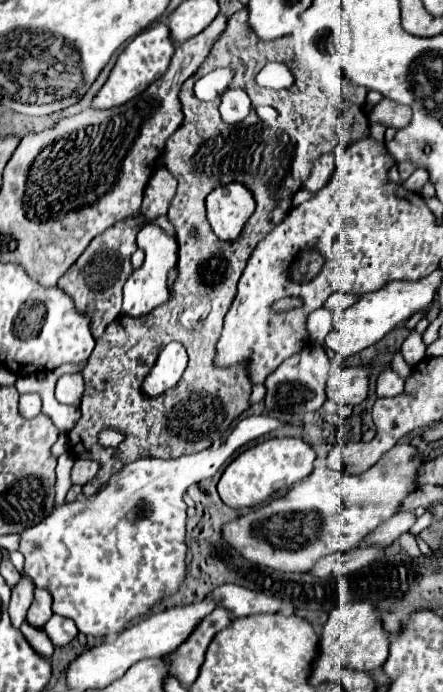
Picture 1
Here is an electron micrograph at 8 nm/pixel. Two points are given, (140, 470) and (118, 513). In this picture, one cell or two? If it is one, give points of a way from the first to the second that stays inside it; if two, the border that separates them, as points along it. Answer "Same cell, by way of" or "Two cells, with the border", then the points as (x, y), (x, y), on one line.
Same cell, by way of (128, 492)

